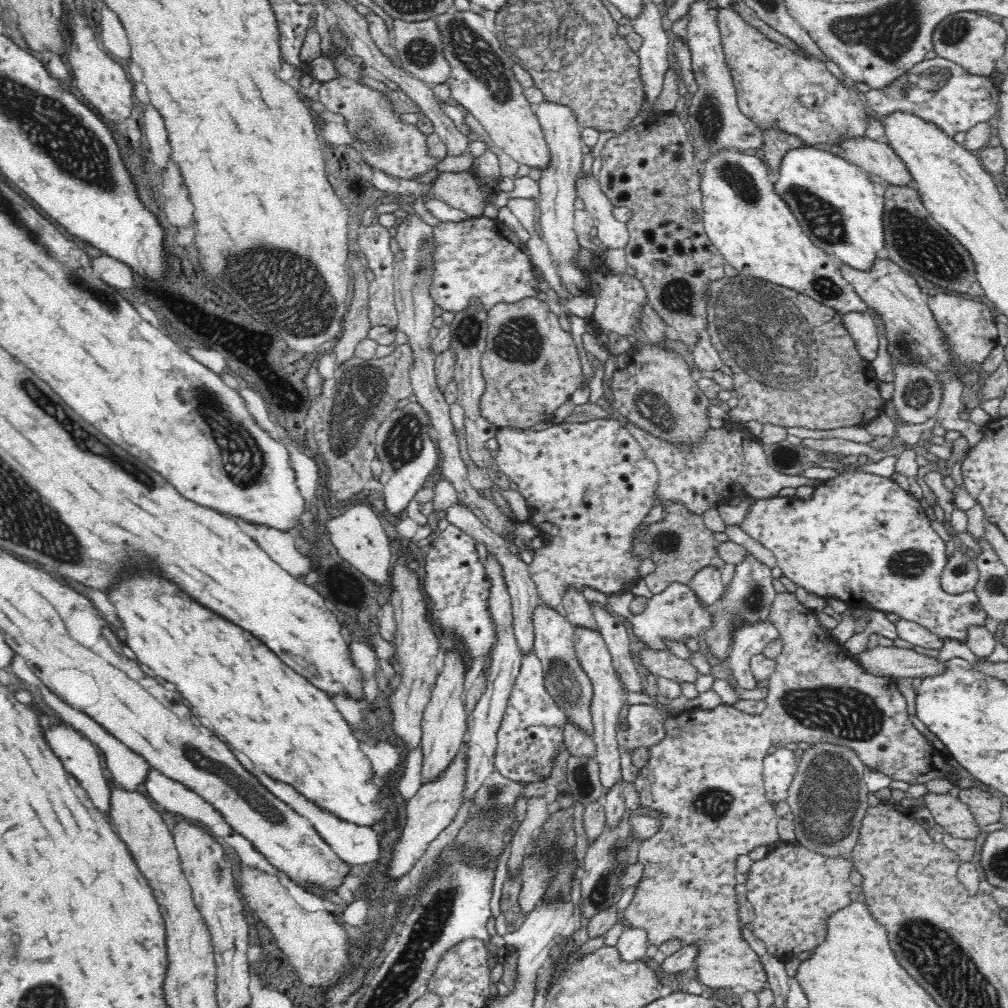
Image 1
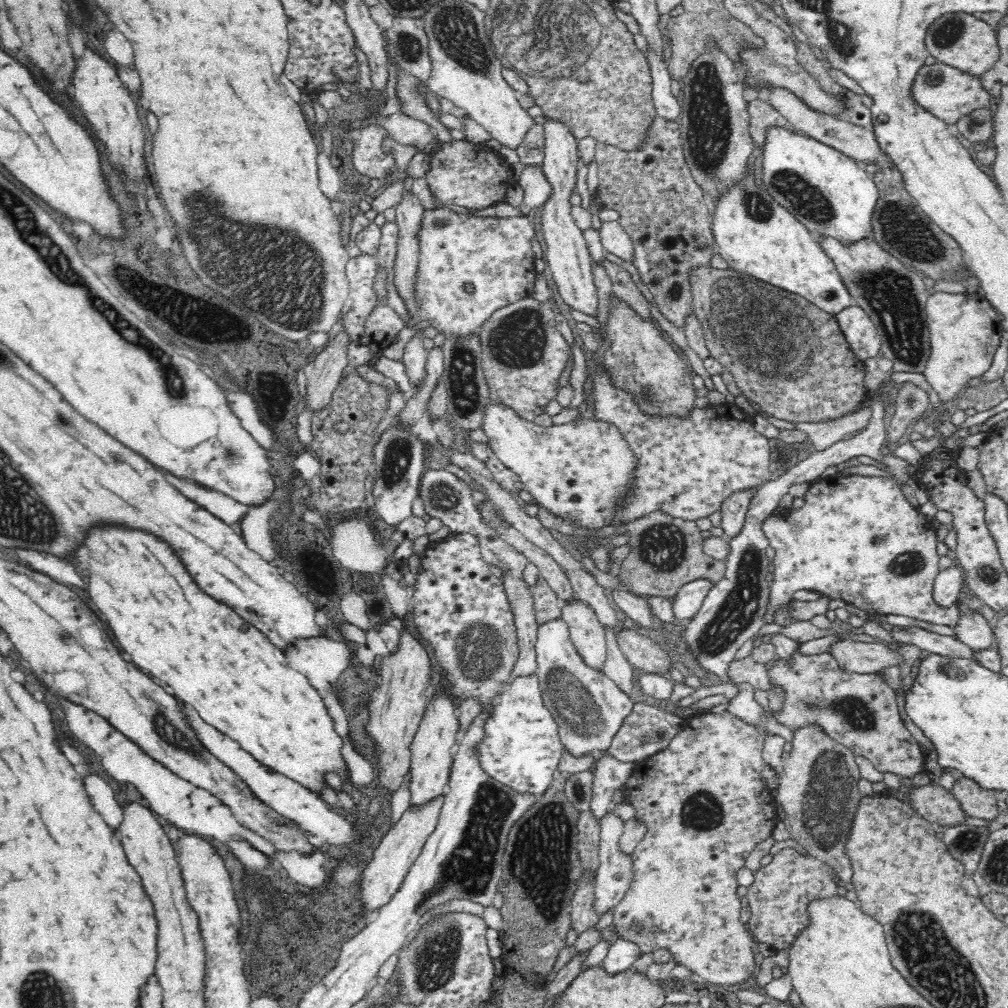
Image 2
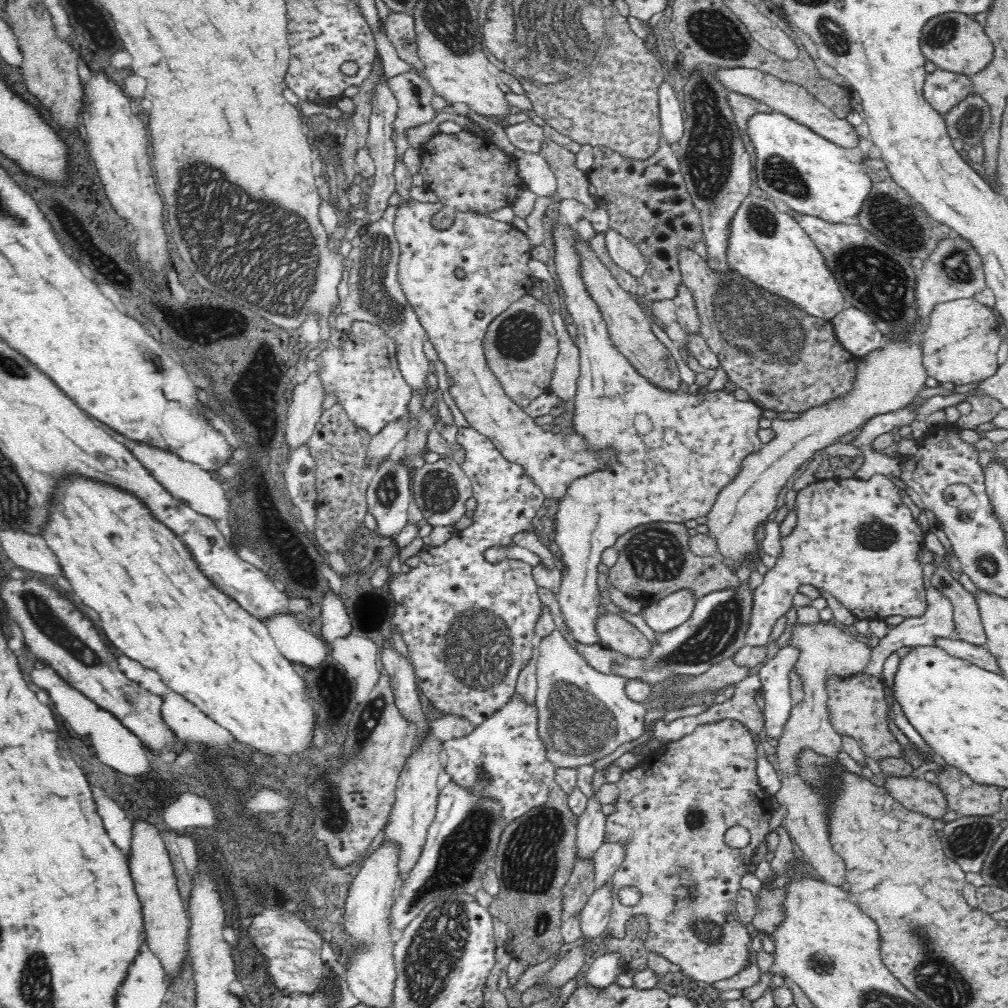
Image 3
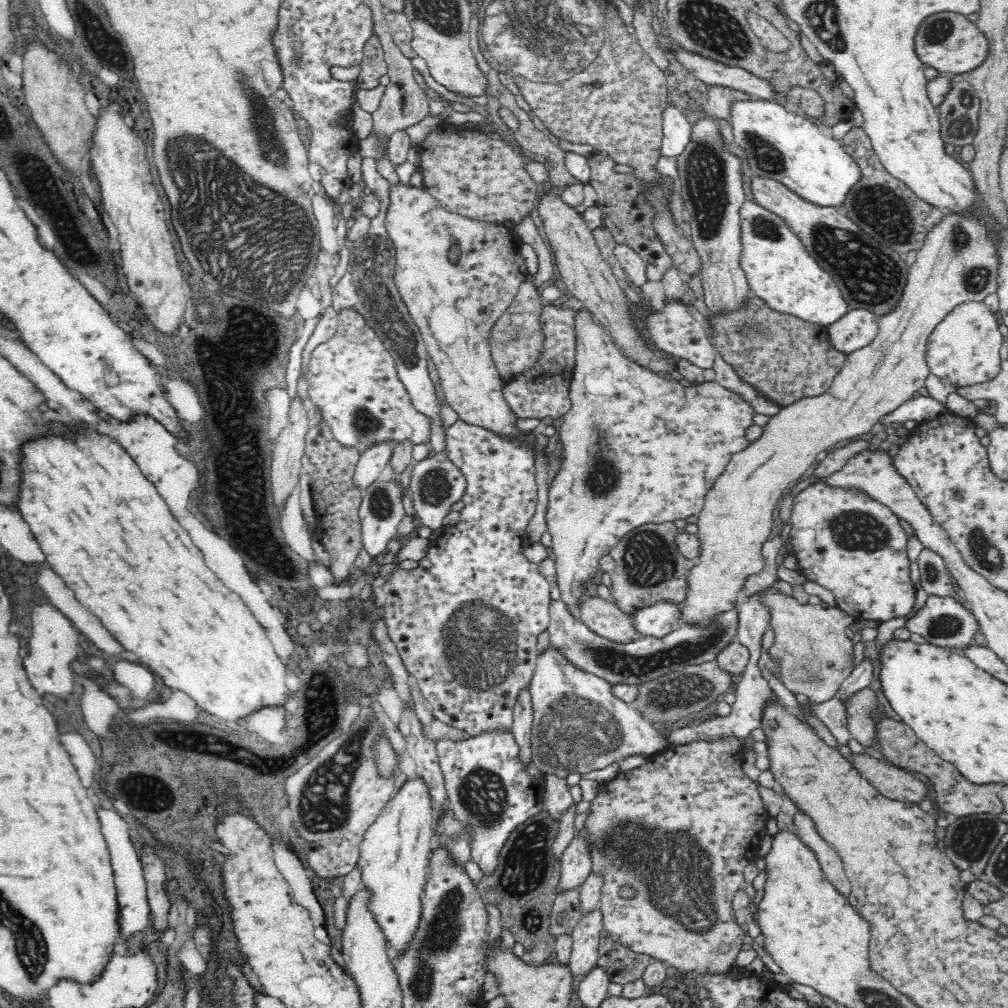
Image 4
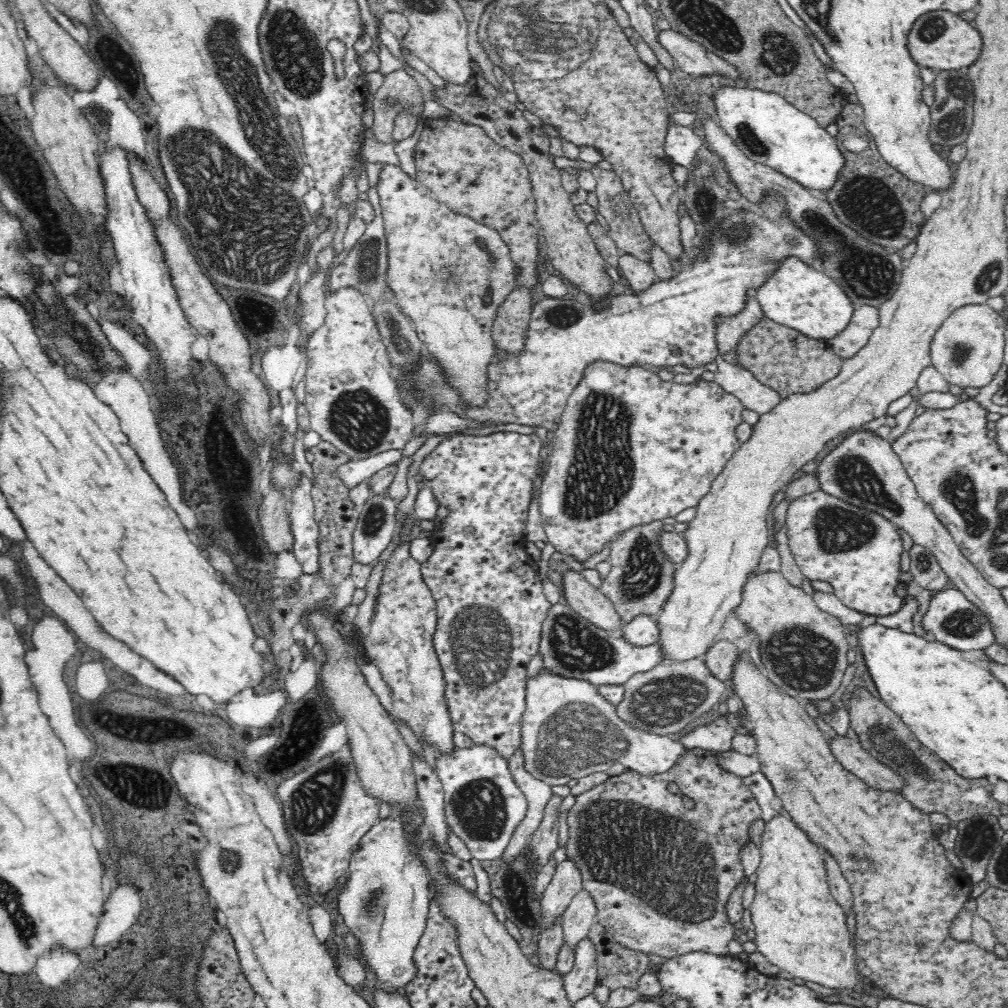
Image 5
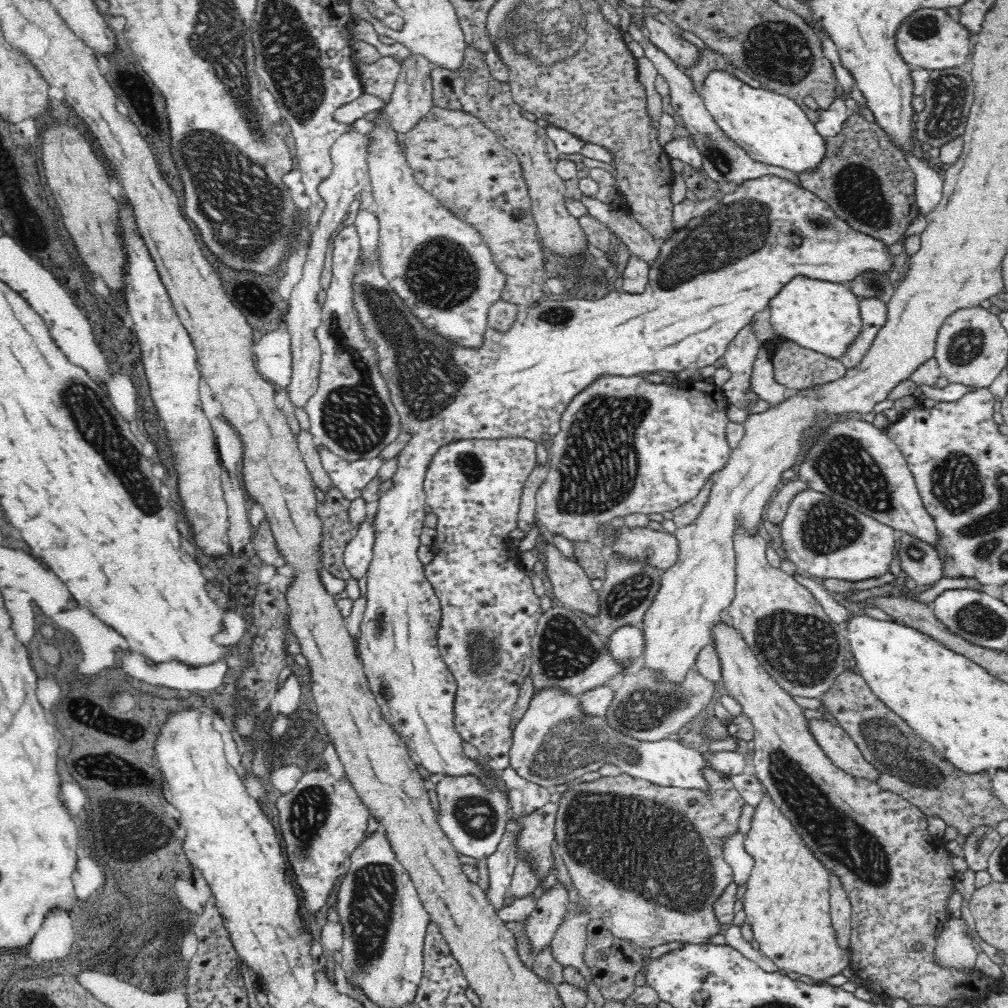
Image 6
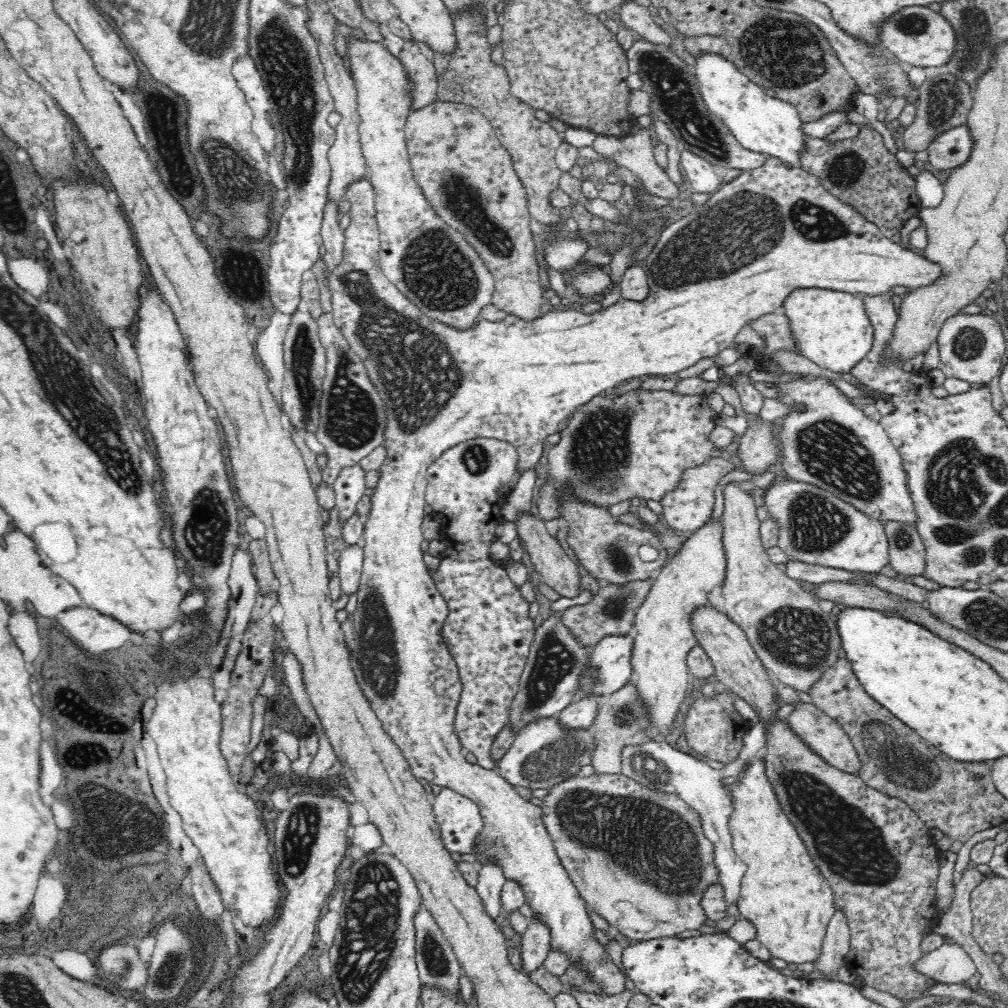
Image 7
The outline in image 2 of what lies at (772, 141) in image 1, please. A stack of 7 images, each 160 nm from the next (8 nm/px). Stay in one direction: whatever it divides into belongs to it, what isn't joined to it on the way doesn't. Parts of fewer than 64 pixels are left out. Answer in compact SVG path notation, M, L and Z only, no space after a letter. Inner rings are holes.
M759 97L748 101L748 114L750 114L751 118L750 134L755 140L756 146L760 146L760 148L764 148L764 144L766 144L766 132L768 132L770 126L771 128L777 126L778 128L801 133L770 102L766 102L766 100L762 100Z

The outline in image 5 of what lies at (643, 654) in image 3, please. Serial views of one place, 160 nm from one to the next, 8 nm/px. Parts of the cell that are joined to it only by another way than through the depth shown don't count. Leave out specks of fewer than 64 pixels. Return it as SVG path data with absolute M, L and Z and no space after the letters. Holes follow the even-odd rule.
M566 571L562 576L567 604L594 626L610 632L622 631L622 617L614 603L598 588L591 585L580 572Z

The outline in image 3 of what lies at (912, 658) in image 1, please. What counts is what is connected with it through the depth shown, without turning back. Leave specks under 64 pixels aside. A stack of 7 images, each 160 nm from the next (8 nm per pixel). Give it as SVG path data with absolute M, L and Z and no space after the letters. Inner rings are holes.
M819 621L814 624L794 623L790 632L789 644L800 647L800 660L795 666L802 677L805 692L804 700L791 710L784 735L777 746L778 764L782 772L781 788L776 796L778 806L786 808L786 818L781 822L782 827L791 836L794 844L804 852L803 860L812 863L812 867L821 878L837 888L846 880L846 864L831 843L832 806L836 805L841 790L844 770L838 756L844 751L843 738L834 731L829 722L825 707L827 692L825 678L834 673L838 677L849 677L866 670L872 660L872 648L866 646L866 640L855 634L846 634L834 624ZM804 753L812 753L816 757L828 759L828 769L835 770L827 776L826 782L820 785L809 783L803 777L803 766L800 758Z

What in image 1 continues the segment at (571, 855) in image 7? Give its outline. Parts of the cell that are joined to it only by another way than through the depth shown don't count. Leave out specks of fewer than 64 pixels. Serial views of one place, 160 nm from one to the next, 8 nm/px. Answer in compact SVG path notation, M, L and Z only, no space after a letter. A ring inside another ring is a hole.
M777 593L775 601L772 603L768 619L772 621L772 624L778 629L779 636L782 637L784 646L782 652L776 658L776 670L772 672L772 676L768 678L767 684L767 699L766 708L759 715L753 715L745 713L742 710L734 707L734 705L719 704L710 710L696 709L682 710L677 712L676 715L667 717L664 722L665 737L660 740L654 746L648 747L648 754L650 760L646 762L644 768L640 768L638 775L634 781L635 787L640 794L640 803L644 807L652 808L660 811L664 816L662 819L662 828L658 830L658 834L655 834L652 838L646 839L646 842L642 844L640 848L640 854L638 854L638 860L644 864L644 873L640 882L636 885L636 891L634 892L634 898L632 902L622 913L622 919L626 926L642 927L648 931L648 944L660 946L664 941L669 938L678 937L684 941L684 944L696 943L700 945L700 954L696 956L697 972L702 984L705 984L706 988L732 988L738 991L750 991L760 993L764 989L769 988L770 981L768 981L768 975L766 969L764 969L764 963L760 961L760 955L756 953L754 949L743 939L740 932L741 922L737 916L737 910L739 904L737 903L737 894L735 893L735 886L737 885L736 876L737 870L735 866L736 856L740 854L747 854L754 847L764 846L769 847L773 842L780 840L778 834L778 820L779 817L774 811L774 804L768 801L765 786L763 785L763 761L768 756L768 750L773 745L777 744L778 748L796 747L800 742L808 743L808 745L816 745L817 743L830 744L835 746L845 746L854 751L856 755L861 759L861 762L869 769L878 770L883 772L886 776L889 776L892 781L902 780L909 785L913 784L927 784L930 780L944 779L953 782L957 782L958 774L954 766L950 766L946 762L946 758L941 752L938 752L934 746L930 745L930 742L926 742L923 734L921 734L914 724L910 722L910 716L908 716L908 710L906 709L906 699L904 695L898 691L898 685L895 680L886 677L877 677L868 672L859 662L853 658L852 654L844 648L843 644L832 638L831 631L824 629L820 625L819 618L816 617L814 610L806 608L800 600L796 599L794 593Z

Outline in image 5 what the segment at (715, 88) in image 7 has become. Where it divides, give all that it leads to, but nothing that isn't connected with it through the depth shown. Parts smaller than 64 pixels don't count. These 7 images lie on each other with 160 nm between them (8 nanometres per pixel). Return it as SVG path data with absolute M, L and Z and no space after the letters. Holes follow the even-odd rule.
M726 86L716 92L714 105L721 127L748 160L768 166L819 195L836 186L846 166L836 137L781 96L750 87Z

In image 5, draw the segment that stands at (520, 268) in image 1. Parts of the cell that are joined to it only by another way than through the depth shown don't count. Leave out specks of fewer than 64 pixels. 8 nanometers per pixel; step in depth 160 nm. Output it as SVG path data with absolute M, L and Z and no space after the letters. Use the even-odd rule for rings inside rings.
M386 164L386 168L380 172L377 182L378 194L380 197L381 216L383 217L383 225L389 248L388 258L388 284L394 294L394 300L399 306L402 313L408 314L416 326L416 332L420 340L425 344L426 354L432 361L439 366L439 372L443 376L445 383L452 391L456 391L458 403L464 409L483 409L488 406L490 401L488 387L488 366L495 357L495 344L491 337L491 329L493 328L498 310L504 304L504 301L511 295L517 287L517 279L519 278L515 261L512 259L512 252L509 246L504 242L503 235L499 230L486 226L484 223L479 223L477 220L466 215L456 214L451 208L448 208L443 202L438 202L436 195L417 179L409 177L398 166Z

